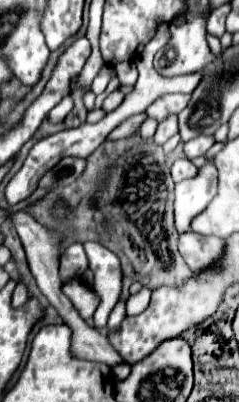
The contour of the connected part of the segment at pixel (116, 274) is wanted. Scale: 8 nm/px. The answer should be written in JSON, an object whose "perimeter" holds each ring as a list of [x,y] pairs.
{"perimeter":[[[84,242],[88,254],[88,268],[94,274],[94,290],[100,296],[100,306],[94,314],[94,328],[104,328],[112,308],[116,306],[122,290],[122,268],[114,252],[98,242]]]}

